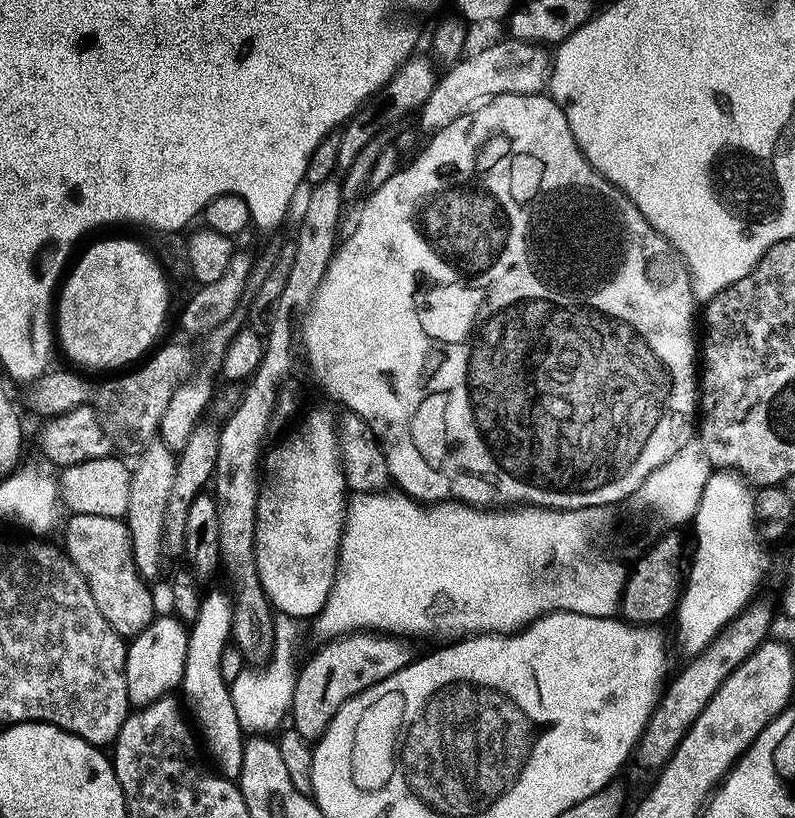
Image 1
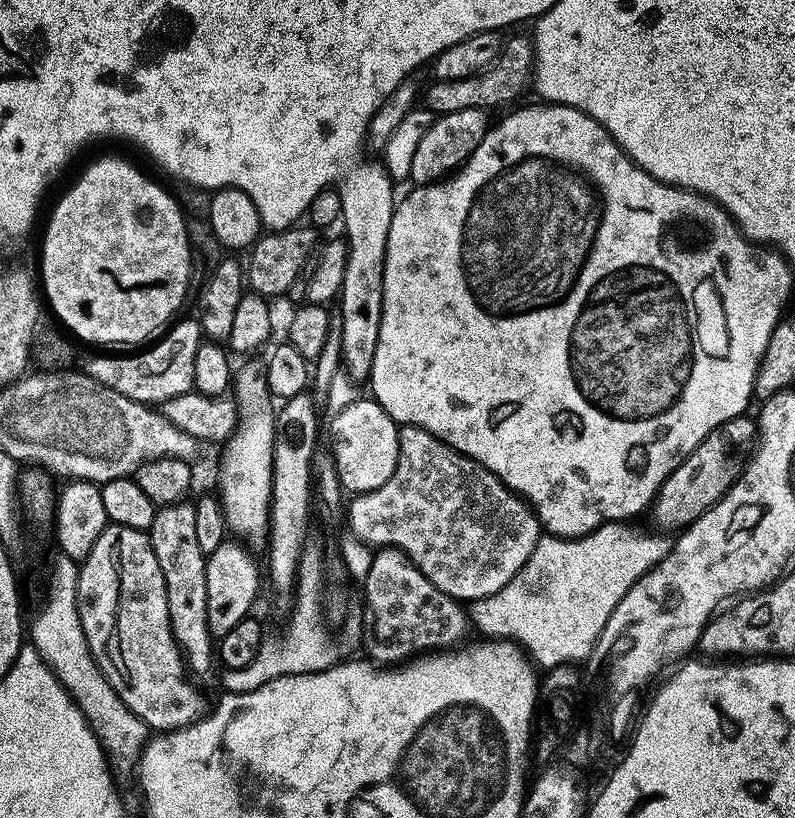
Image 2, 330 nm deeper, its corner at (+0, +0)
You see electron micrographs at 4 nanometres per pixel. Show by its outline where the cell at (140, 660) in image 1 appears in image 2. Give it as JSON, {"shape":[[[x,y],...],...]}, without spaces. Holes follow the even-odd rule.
{"shape":[[[220,543],[218,550],[207,557],[204,566],[204,619],[209,633],[216,638],[224,636],[226,630],[238,626],[238,622],[242,622],[242,618],[253,611],[252,603],[260,592],[260,572],[247,552],[249,549],[236,544]]]}

